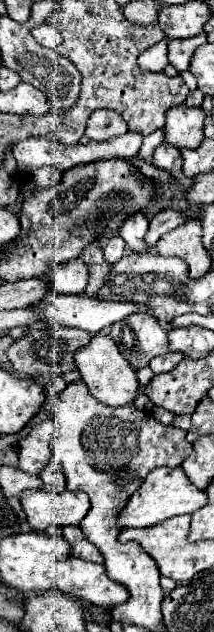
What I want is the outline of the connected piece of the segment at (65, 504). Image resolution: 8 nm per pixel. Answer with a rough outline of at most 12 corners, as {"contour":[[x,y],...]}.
{"contour":[[24,490],[34,530],[76,526],[90,510],[84,492]]}

